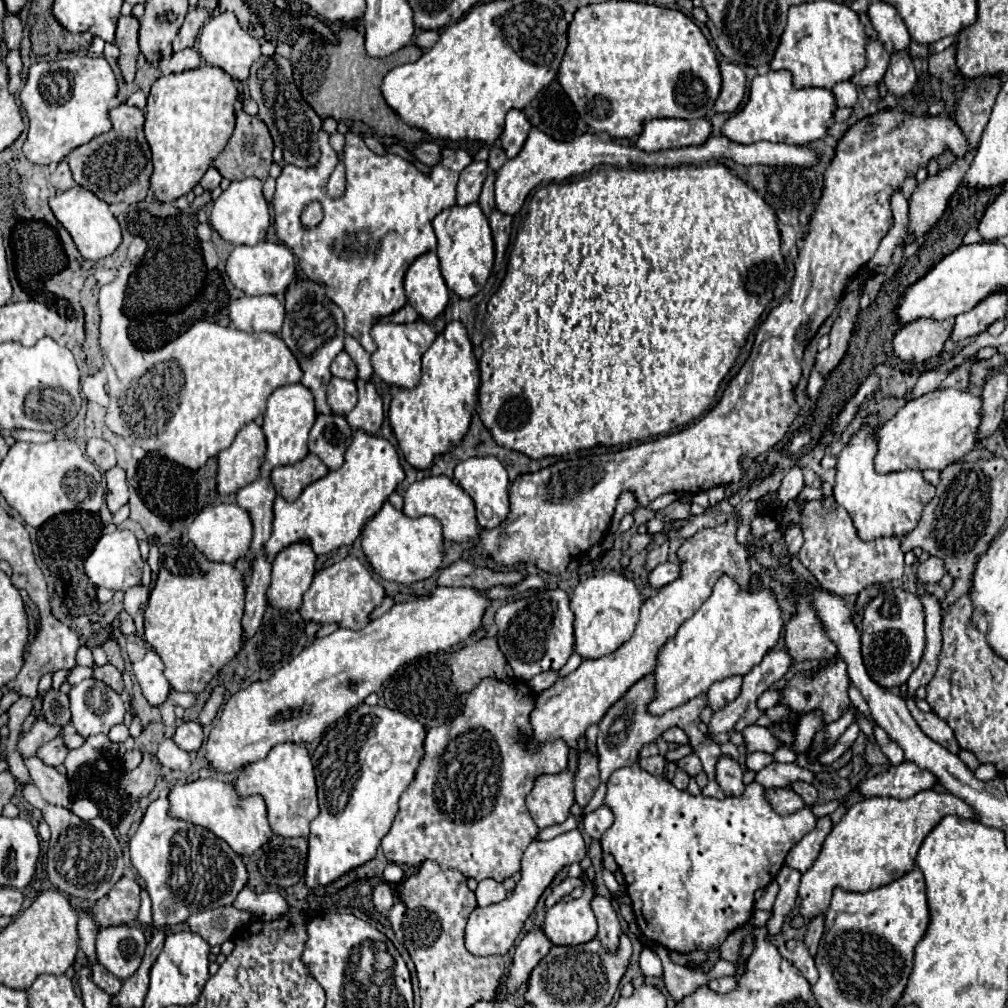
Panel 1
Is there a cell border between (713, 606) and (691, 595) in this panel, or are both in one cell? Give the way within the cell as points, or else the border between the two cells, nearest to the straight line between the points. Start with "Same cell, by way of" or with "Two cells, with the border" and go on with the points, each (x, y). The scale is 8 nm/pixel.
Two cells, with the border (684, 623), (709, 598), (713, 591), (713, 586), (715, 586), (719, 578)

